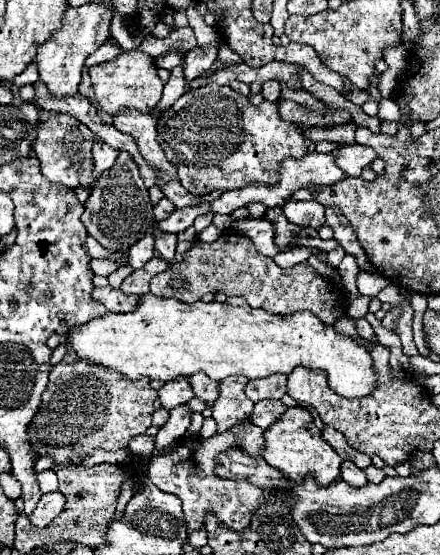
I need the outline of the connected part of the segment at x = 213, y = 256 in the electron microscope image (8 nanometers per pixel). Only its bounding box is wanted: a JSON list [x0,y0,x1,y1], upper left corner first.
[150,231,348,325]

